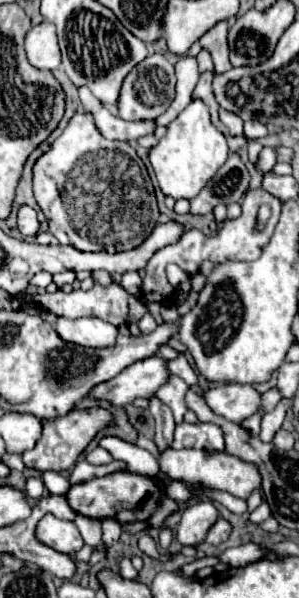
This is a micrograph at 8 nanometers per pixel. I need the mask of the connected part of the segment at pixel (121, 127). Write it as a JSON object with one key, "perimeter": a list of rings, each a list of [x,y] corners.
{"perimeter":[[[87,86],[79,88],[79,98],[83,102],[83,106],[93,114],[95,124],[99,128],[99,132],[109,138],[109,140],[137,140],[141,136],[153,134],[157,124],[155,120],[135,120],[135,122],[127,122],[121,120],[119,116],[113,116],[111,112],[107,112],[107,108],[91,94],[91,90]]]}

